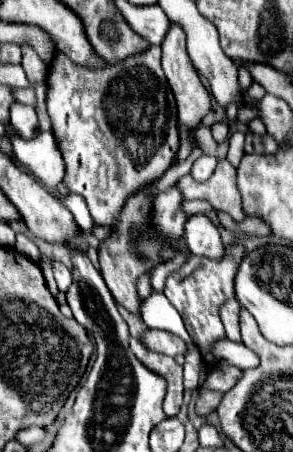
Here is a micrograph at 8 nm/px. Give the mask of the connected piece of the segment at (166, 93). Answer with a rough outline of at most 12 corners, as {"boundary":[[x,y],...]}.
{"boundary":[[161,46],[75,66],[47,112],[95,224],[177,158]]}

